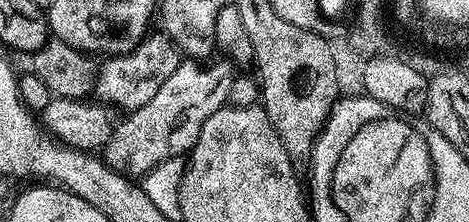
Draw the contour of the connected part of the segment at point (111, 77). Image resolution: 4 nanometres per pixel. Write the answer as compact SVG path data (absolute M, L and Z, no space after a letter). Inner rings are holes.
M165 33L154 34L147 34L126 55L111 55L101 60L92 82L92 95L97 102L109 105L119 112L122 110L122 113L129 113L152 101L156 89L160 89L160 85L172 77L180 62L180 52L169 36Z

